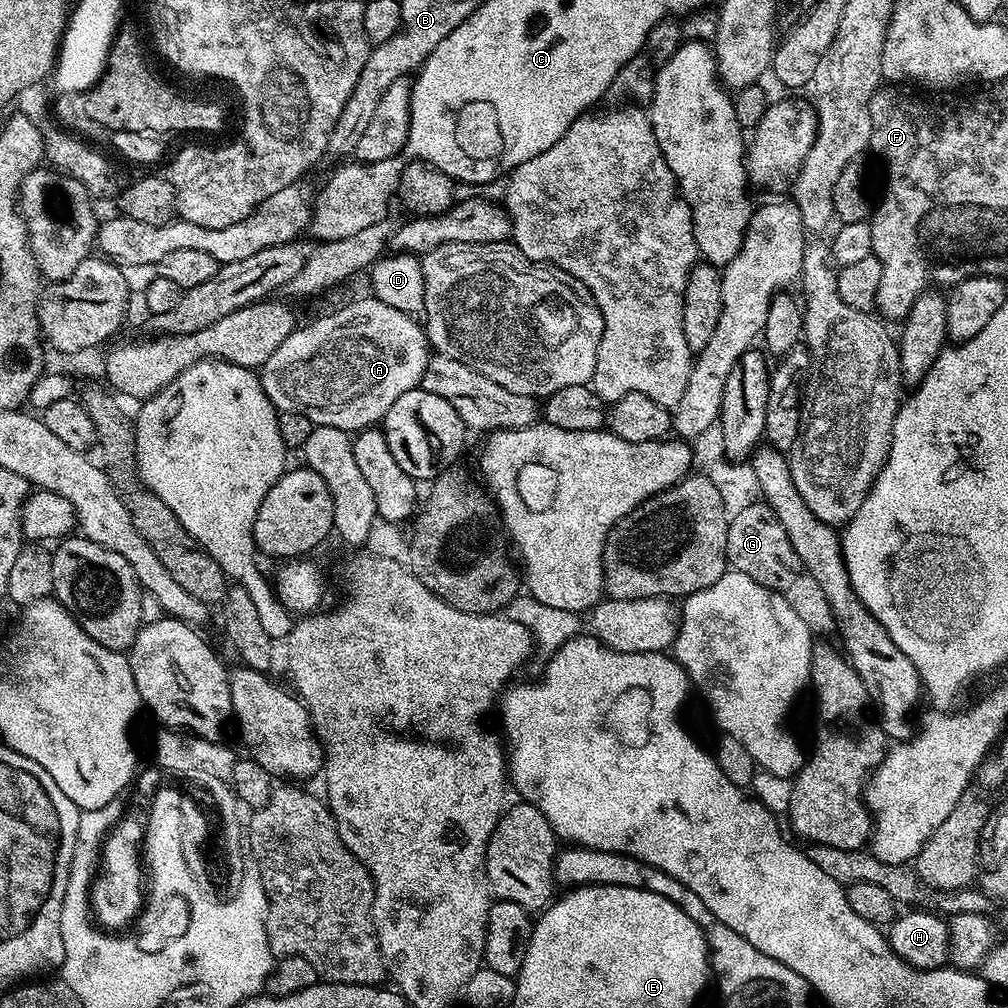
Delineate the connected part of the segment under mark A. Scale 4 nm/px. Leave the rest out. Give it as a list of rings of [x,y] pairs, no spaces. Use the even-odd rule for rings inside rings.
[[[371,294],[365,296],[365,300],[356,300],[329,316],[310,321],[305,328],[304,325],[297,327],[286,342],[282,342],[282,346],[278,346],[278,350],[266,358],[258,375],[262,390],[266,390],[277,413],[306,414],[313,425],[325,424],[355,434],[379,425],[390,406],[394,406],[394,402],[398,402],[406,390],[420,387],[420,379],[430,355],[428,334],[421,321],[402,310],[394,310],[394,306],[386,306],[386,302]]]

